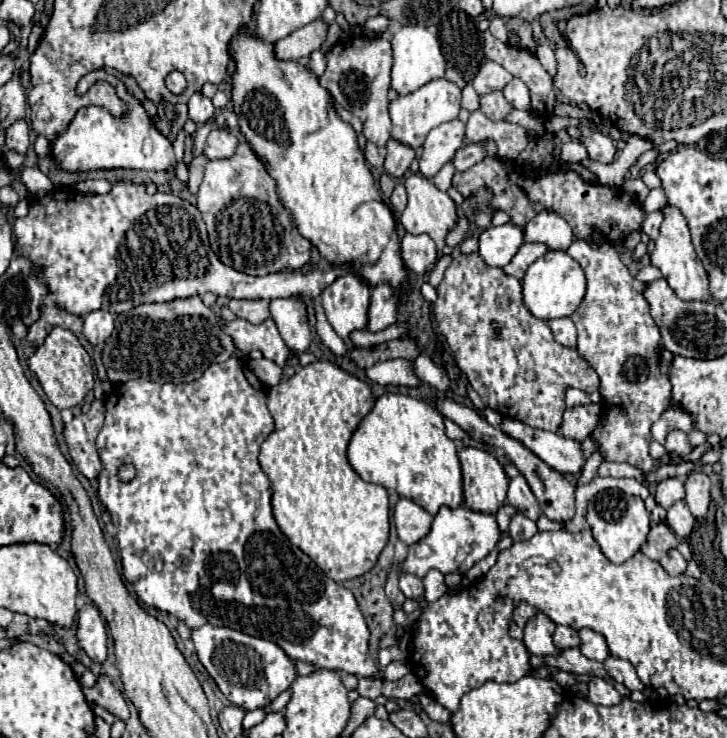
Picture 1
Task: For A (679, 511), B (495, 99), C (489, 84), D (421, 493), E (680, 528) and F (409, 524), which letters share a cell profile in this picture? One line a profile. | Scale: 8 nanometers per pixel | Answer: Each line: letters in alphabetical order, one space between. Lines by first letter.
A E
B
C
D
F

